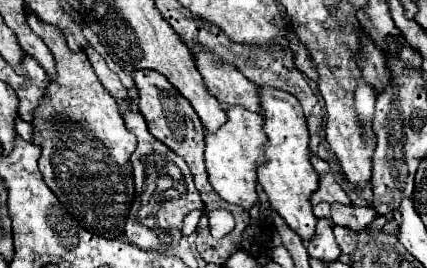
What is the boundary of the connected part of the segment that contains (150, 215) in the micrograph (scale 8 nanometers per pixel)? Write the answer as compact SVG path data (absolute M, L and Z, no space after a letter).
M87 48L85 54L87 54L95 74L99 76L101 84L117 98L117 104L119 104L119 110L125 118L127 130L131 130L137 136L137 150L131 156L133 178L135 178L135 200L133 200L133 206L129 210L129 218L127 218L127 224L125 224L125 236L131 244L135 244L143 250L165 252L167 248L173 248L173 246L179 244L183 218L191 210L205 210L205 206L199 198L199 192L193 184L193 176L189 172L189 166L181 156L177 156L173 150L169 150L163 142L159 142L147 130L145 118L137 108L125 104L127 100L133 100L133 98L129 96L129 90L121 84L119 76L109 70L109 66L99 56L99 52L93 50L93 48Z

